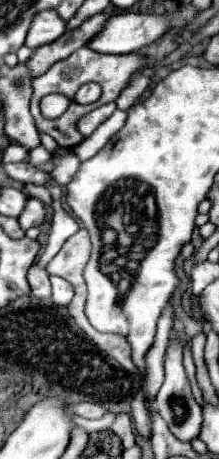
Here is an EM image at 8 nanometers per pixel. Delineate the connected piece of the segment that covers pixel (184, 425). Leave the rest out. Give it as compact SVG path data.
M171 342L167 346L167 354L165 354L165 382L157 394L155 400L155 408L161 414L161 418L167 422L169 430L183 442L191 442L193 438L199 436L201 432L201 424L203 424L203 412L201 406L193 400L191 396L191 386L183 368L183 344L181 342Z

